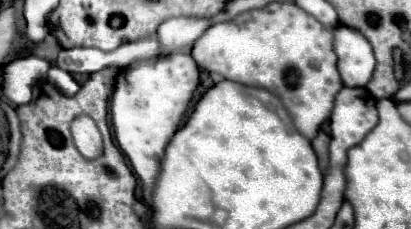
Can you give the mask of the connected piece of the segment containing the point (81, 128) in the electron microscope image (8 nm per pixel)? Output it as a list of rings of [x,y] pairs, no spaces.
[[[78,116],[72,122],[72,138],[84,158],[98,158],[102,154],[102,134],[92,118]]]

